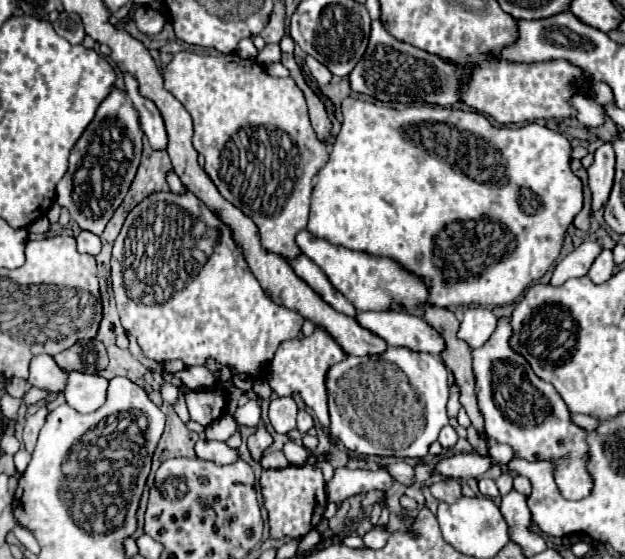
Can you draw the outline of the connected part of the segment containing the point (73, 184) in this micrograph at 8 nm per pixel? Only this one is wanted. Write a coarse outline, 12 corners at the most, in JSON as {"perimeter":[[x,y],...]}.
{"perimeter":[[114,86],[56,202],[100,236],[136,176],[142,130]]}

